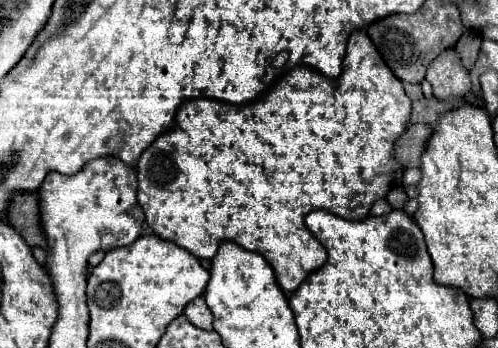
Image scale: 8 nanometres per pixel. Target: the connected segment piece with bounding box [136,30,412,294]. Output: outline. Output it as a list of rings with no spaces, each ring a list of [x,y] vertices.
[[[354,32],[350,36],[348,48],[342,63],[342,73],[338,78],[328,78],[322,72],[308,68],[308,66],[296,66],[292,68],[288,74],[280,76],[272,88],[268,88],[268,92],[254,100],[254,102],[246,102],[242,106],[228,106],[226,102],[216,102],[210,98],[194,98],[194,100],[186,100],[174,118],[174,124],[170,130],[166,130],[164,134],[160,134],[140,156],[138,164],[136,164],[136,172],[138,172],[138,200],[140,206],[144,208],[146,214],[146,222],[152,226],[152,230],[160,236],[166,238],[182,248],[186,248],[188,252],[192,252],[196,258],[212,258],[218,250],[218,244],[224,240],[232,240],[238,246],[250,250],[250,252],[258,252],[266,258],[266,262],[272,266],[278,284],[282,286],[282,290],[286,294],[292,294],[302,280],[318,270],[324,262],[326,262],[326,250],[324,246],[306,230],[304,226],[304,216],[312,210],[326,210],[330,214],[338,214],[340,218],[346,220],[362,220],[368,216],[368,210],[372,206],[372,202],[384,198],[388,194],[388,190],[392,188],[392,174],[398,168],[398,164],[394,164],[392,160],[392,150],[394,150],[394,140],[404,132],[406,124],[408,124],[408,116],[410,116],[410,98],[406,96],[402,82],[390,72],[390,68],[386,66],[386,62],[382,60],[382,56],[378,56],[378,50],[374,48],[372,40],[362,32]]]

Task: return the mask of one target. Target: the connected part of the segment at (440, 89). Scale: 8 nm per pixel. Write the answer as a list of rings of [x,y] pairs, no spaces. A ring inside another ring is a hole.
[[[446,48],[432,60],[426,72],[426,80],[432,84],[436,98],[466,96],[470,92],[470,70],[462,66],[458,50]]]

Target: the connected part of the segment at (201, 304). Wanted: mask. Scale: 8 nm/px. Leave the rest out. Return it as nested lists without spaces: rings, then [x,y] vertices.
[[[202,296],[194,298],[194,300],[186,306],[184,316],[186,316],[194,326],[198,326],[198,328],[202,328],[202,330],[212,330],[212,312],[210,312],[210,308],[206,306],[206,302],[204,302]]]

